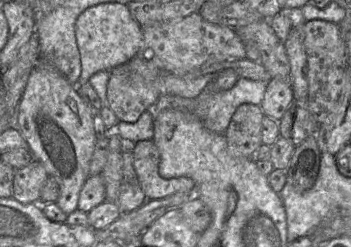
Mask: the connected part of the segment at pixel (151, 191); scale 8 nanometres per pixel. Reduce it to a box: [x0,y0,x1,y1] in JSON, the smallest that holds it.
[131,140,195,200]

